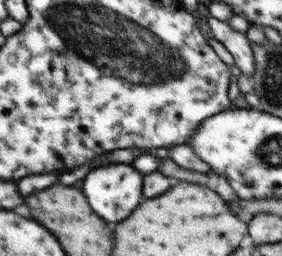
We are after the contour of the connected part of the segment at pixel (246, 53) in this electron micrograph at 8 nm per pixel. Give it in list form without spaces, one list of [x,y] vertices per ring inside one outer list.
[[[212,16],[207,17],[213,38],[230,51],[235,60],[236,73],[244,74],[252,79],[255,62],[252,46],[246,34],[234,30],[227,22],[220,22]]]

